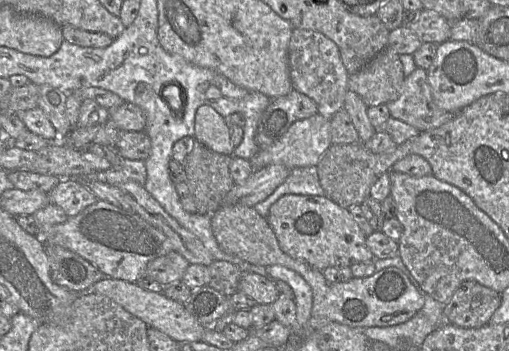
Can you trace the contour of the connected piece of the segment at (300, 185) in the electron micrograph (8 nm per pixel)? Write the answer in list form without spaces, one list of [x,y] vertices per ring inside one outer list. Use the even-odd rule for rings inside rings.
[[[317,166],[295,168],[286,180],[265,200],[257,203],[254,208],[265,219],[270,207],[282,196],[287,194],[325,196],[318,177]]]

